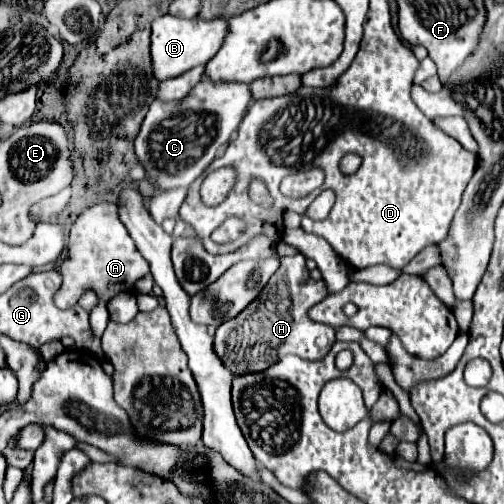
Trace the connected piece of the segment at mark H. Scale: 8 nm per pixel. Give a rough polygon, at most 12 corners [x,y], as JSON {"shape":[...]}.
{"shape":[[305,256],[281,258],[261,294],[215,334],[233,374],[279,356],[321,360],[335,328]]}

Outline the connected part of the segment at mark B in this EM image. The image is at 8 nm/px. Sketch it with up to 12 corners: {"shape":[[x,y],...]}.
{"shape":[[227,18],[153,20],[159,80],[207,64],[223,46]]}

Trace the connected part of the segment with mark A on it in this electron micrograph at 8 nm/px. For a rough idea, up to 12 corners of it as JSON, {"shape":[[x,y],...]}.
{"shape":[[99,200],[79,214],[59,264],[57,306],[85,288],[111,300],[149,272]]}

